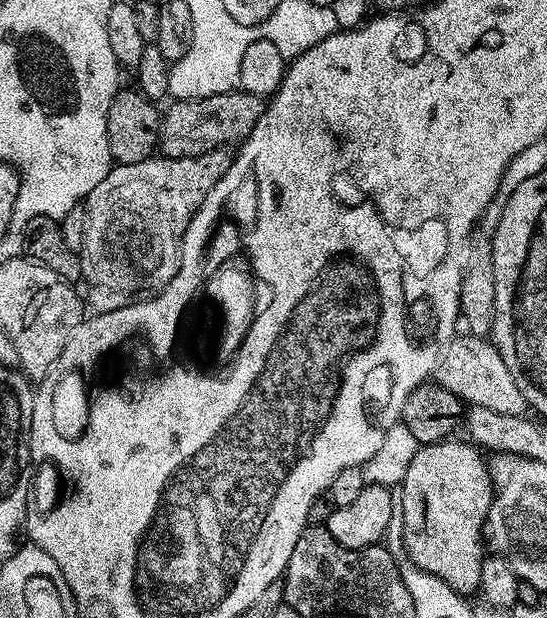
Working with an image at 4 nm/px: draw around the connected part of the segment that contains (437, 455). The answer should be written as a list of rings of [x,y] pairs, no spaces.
[[[454,442],[427,443],[419,446],[416,457],[412,457],[412,465],[408,465],[408,473],[404,473],[404,481],[400,485],[400,506],[404,517],[402,545],[404,555],[410,558],[409,562],[413,566],[432,577],[440,577],[442,583],[450,586],[451,592],[470,597],[481,585],[481,565],[484,558],[482,527],[494,500],[494,486],[483,452],[469,442]]]

